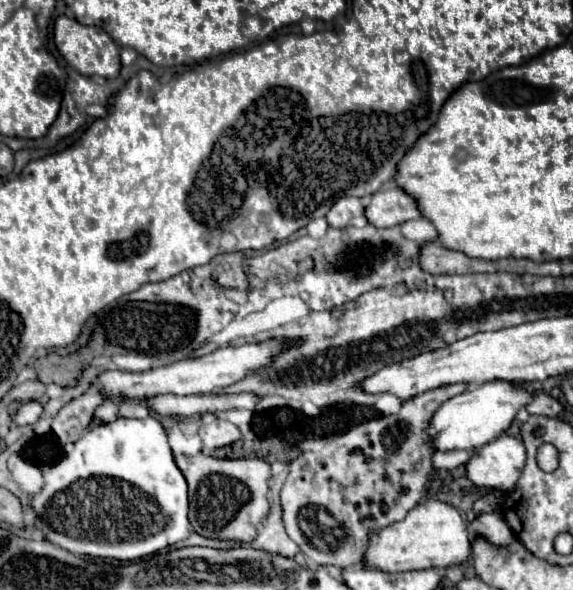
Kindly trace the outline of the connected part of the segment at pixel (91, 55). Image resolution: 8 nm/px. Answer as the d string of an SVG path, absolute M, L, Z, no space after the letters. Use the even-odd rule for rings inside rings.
M59 16L53 26L53 38L55 46L61 52L61 56L67 60L69 66L73 66L83 76L103 76L103 78L115 78L121 70L119 60L119 46L111 40L111 36L97 26L83 26L75 18Z

